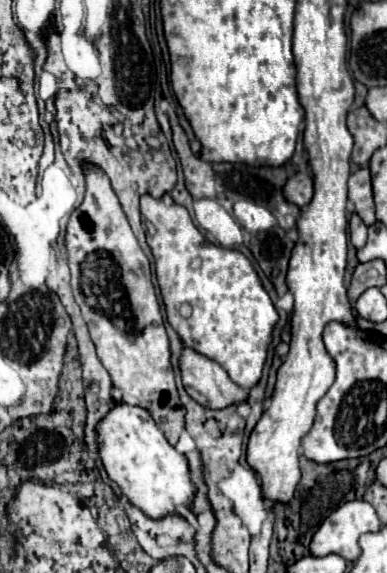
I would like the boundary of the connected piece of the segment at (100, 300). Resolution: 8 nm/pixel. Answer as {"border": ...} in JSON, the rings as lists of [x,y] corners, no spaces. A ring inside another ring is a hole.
{"border":[[[84,164],[84,178],[86,178],[86,194],[84,202],[70,214],[66,226],[66,258],[72,274],[72,294],[76,304],[80,306],[82,318],[88,324],[90,338],[96,346],[96,354],[112,380],[112,397],[115,402],[126,402],[132,406],[140,406],[154,416],[156,424],[162,428],[166,440],[174,446],[184,430],[184,406],[180,404],[174,372],[170,364],[170,350],[168,350],[168,336],[164,330],[160,304],[154,292],[150,262],[126,220],[126,214],[118,202],[116,192],[110,186],[110,178],[102,172],[102,168],[94,164]]]}

